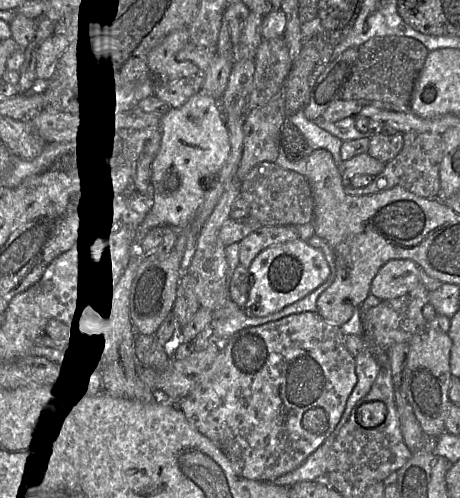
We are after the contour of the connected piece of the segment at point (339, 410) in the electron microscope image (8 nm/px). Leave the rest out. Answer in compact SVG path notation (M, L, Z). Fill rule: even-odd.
M307 311L291 314L258 326L246 327L230 337L212 363L201 372L192 390L178 401L178 407L191 425L222 450L241 476L250 480L273 482L276 478L298 468L333 433L341 420L347 399L357 383L355 367L355 357L346 348L345 335L340 326L326 321L317 312ZM317 407L323 408L328 415L328 429L320 434L309 432L302 424L304 413L311 408Z

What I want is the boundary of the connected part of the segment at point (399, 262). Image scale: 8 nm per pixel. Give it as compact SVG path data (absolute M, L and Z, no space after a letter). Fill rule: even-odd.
M393 259L378 270L370 293L381 300L395 299L409 293L419 282L417 263L410 259Z

